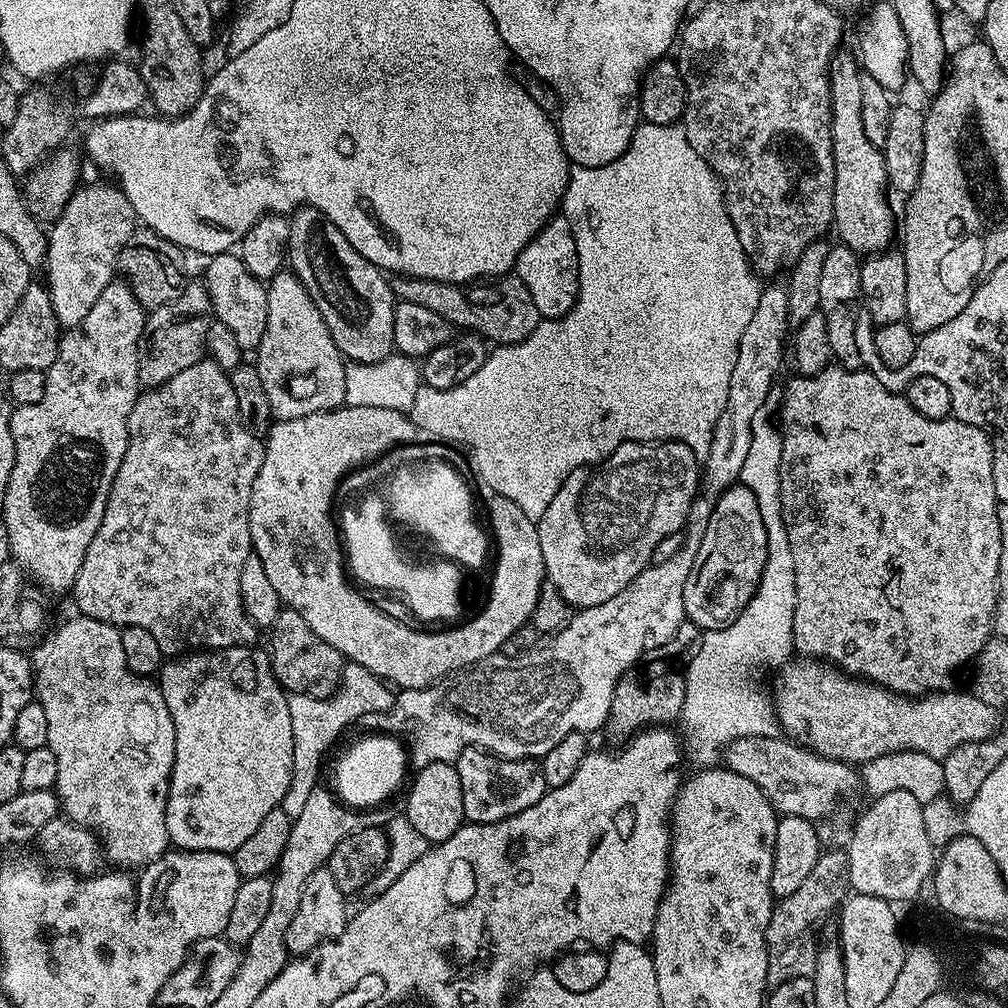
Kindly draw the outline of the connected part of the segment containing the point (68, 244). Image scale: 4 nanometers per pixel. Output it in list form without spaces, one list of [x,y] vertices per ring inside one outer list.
[[[113,183],[110,184],[94,184],[88,189],[81,187],[70,198],[66,210],[51,225],[48,232],[46,287],[50,294],[56,321],[64,330],[77,328],[82,322],[82,318],[86,318],[86,314],[90,314],[90,306],[94,306],[94,302],[98,302],[98,294],[102,294],[102,290],[106,290],[106,286],[112,283],[117,275],[120,251],[124,249],[124,243],[138,228],[134,206],[130,204],[126,194],[119,187]]]

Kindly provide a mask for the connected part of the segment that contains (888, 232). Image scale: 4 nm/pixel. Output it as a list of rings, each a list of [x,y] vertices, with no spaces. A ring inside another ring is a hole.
[[[837,51],[832,57],[830,71],[830,134],[832,135],[832,149],[834,150],[834,214],[832,222],[834,232],[837,232],[839,243],[844,244],[857,254],[875,254],[883,252],[889,247],[892,240],[892,231],[897,231],[898,224],[892,221],[892,208],[888,205],[888,175],[884,153],[866,138],[866,130],[862,126],[862,75],[861,65],[857,57],[850,51]]]

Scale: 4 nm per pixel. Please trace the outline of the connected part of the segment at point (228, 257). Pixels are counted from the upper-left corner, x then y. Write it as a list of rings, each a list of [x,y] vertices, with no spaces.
[[[220,252],[207,261],[208,269],[204,272],[202,283],[208,289],[212,299],[212,312],[215,319],[221,320],[234,334],[242,350],[254,350],[262,342],[266,330],[266,298],[268,289],[265,281],[254,278],[250,270],[240,261],[239,255],[232,252]]]

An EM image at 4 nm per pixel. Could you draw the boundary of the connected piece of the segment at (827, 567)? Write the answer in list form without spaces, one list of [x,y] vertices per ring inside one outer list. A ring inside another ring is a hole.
[[[832,366],[832,367],[829,367],[829,368],[828,368],[828,369],[827,369],[827,370],[825,370],[825,371],[822,371],[822,372],[819,372],[819,374],[817,374],[817,375],[816,375],[816,376],[801,376],[801,375],[799,375],[799,374],[796,374],[796,375],[793,375],[793,377],[794,377],[794,378],[793,378],[793,380],[792,380],[792,381],[790,381],[790,382],[789,382],[789,384],[788,384],[788,385],[786,385],[786,386],[785,386],[785,388],[784,388],[784,405],[782,405],[782,406],[781,406],[781,408],[780,408],[780,430],[779,430],[779,429],[778,429],[778,455],[779,455],[779,458],[780,458],[780,493],[781,493],[781,494],[782,494],[782,522],[783,522],[783,523],[784,523],[784,525],[785,525],[785,526],[786,526],[786,538],[790,538],[790,554],[794,554],[794,586],[795,586],[795,587],[796,587],[796,601],[795,601],[795,602],[794,602],[794,626],[793,626],[793,627],[792,627],[792,647],[793,647],[793,649],[795,649],[795,651],[796,651],[796,652],[797,652],[797,653],[799,653],[799,655],[800,655],[800,656],[801,656],[801,657],[804,657],[804,658],[811,658],[811,659],[813,659],[813,660],[822,660],[822,661],[825,661],[825,662],[827,662],[827,663],[829,663],[829,664],[831,664],[831,665],[833,665],[833,666],[835,666],[835,667],[837,667],[837,668],[839,668],[839,669],[840,669],[840,671],[842,671],[842,672],[847,672],[847,673],[848,673],[848,675],[849,675],[849,676],[855,676],[855,677],[857,677],[857,678],[859,678],[859,679],[861,679],[861,680],[863,680],[863,681],[865,681],[865,682],[871,682],[871,683],[874,683],[874,684],[878,684],[878,685],[880,685],[880,687],[882,687],[882,688],[887,688],[887,689],[888,689],[888,691],[889,691],[889,692],[894,692],[894,693],[897,693],[897,694],[899,694],[899,695],[901,695],[901,696],[903,696],[903,697],[905,697],[905,698],[919,698],[919,697],[921,697],[921,696],[926,696],[926,695],[929,695],[929,694],[931,694],[931,693],[934,693],[934,692],[943,692],[943,691],[945,691],[945,690],[948,690],[948,689],[951,689],[951,688],[952,688],[952,687],[953,687],[953,684],[952,684],[952,679],[954,679],[954,678],[955,678],[955,676],[956,676],[956,671],[958,671],[958,670],[959,670],[959,668],[960,668],[960,667],[962,667],[962,666],[963,666],[963,664],[967,664],[967,666],[968,666],[968,665],[971,665],[971,664],[972,664],[972,663],[973,663],[973,661],[975,661],[975,659],[976,659],[976,656],[977,656],[977,655],[978,655],[978,654],[979,654],[979,652],[980,652],[980,651],[981,651],[981,650],[982,650],[982,649],[983,649],[983,646],[984,646],[984,644],[985,644],[985,643],[987,643],[987,641],[988,641],[988,639],[989,639],[989,637],[991,637],[991,636],[992,636],[992,635],[993,635],[993,632],[994,632],[994,621],[995,621],[995,618],[996,618],[996,594],[997,594],[997,591],[998,591],[998,570],[999,570],[999,569],[1000,569],[1000,555],[1001,555],[1001,554],[1002,554],[1002,534],[1001,534],[1001,533],[1000,533],[1000,527],[999,527],[999,526],[998,526],[998,501],[997,501],[997,499],[996,499],[996,491],[995,491],[995,490],[994,490],[994,462],[993,462],[993,461],[992,461],[992,442],[991,442],[991,440],[989,440],[989,439],[988,439],[988,435],[986,435],[986,434],[985,434],[985,433],[984,433],[984,431],[983,431],[983,430],[981,430],[981,428],[979,428],[979,427],[978,427],[978,426],[970,426],[970,425],[969,425],[969,424],[967,424],[967,423],[966,423],[966,422],[962,422],[962,421],[961,421],[961,420],[957,420],[957,419],[955,419],[955,418],[949,418],[949,419],[947,419],[947,420],[931,420],[931,419],[930,419],[930,418],[926,418],[926,417],[925,417],[925,416],[923,416],[923,415],[922,415],[922,414],[918,414],[918,410],[914,410],[914,406],[910,406],[910,402],[909,402],[909,401],[908,401],[908,397],[907,397],[907,395],[904,395],[904,394],[901,394],[901,393],[899,393],[899,392],[891,392],[891,391],[890,391],[890,390],[886,390],[886,386],[882,386],[882,382],[878,382],[878,378],[874,378],[874,374],[870,374],[870,373],[869,373],[869,372],[863,372],[863,370],[861,370],[861,368],[846,368],[846,367],[843,367],[843,366]]]

